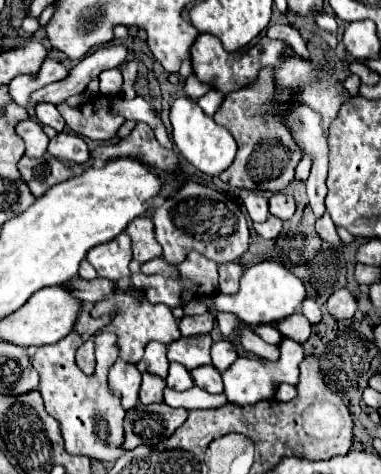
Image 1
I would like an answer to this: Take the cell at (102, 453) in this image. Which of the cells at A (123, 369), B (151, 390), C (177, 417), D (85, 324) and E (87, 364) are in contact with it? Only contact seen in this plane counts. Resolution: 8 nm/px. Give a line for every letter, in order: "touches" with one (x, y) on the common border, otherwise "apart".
A: touches (115, 390)
B: apart
C: touches (123, 432)
D: touches (78, 334)
E: touches (94, 358)

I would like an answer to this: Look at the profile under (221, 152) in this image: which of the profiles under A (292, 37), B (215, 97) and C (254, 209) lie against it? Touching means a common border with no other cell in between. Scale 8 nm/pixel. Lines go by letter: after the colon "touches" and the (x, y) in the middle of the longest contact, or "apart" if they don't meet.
A: apart
B: touches (203, 109)
C: apart

